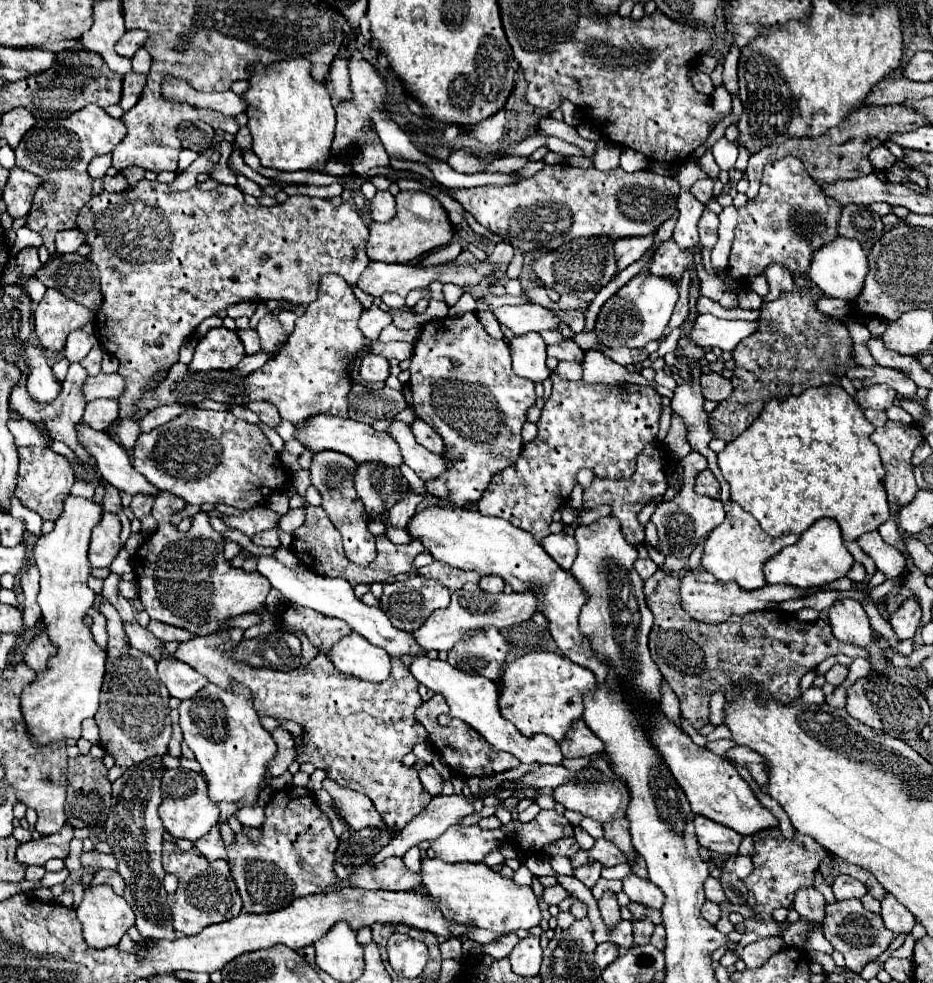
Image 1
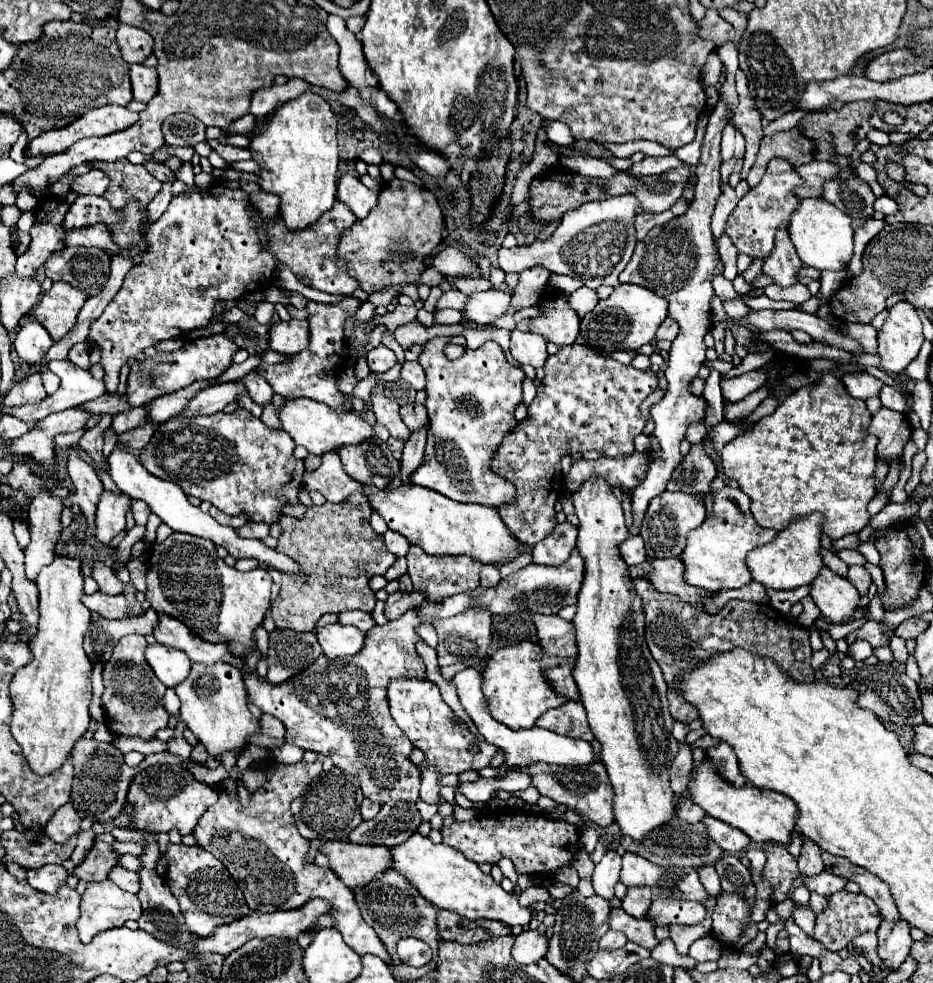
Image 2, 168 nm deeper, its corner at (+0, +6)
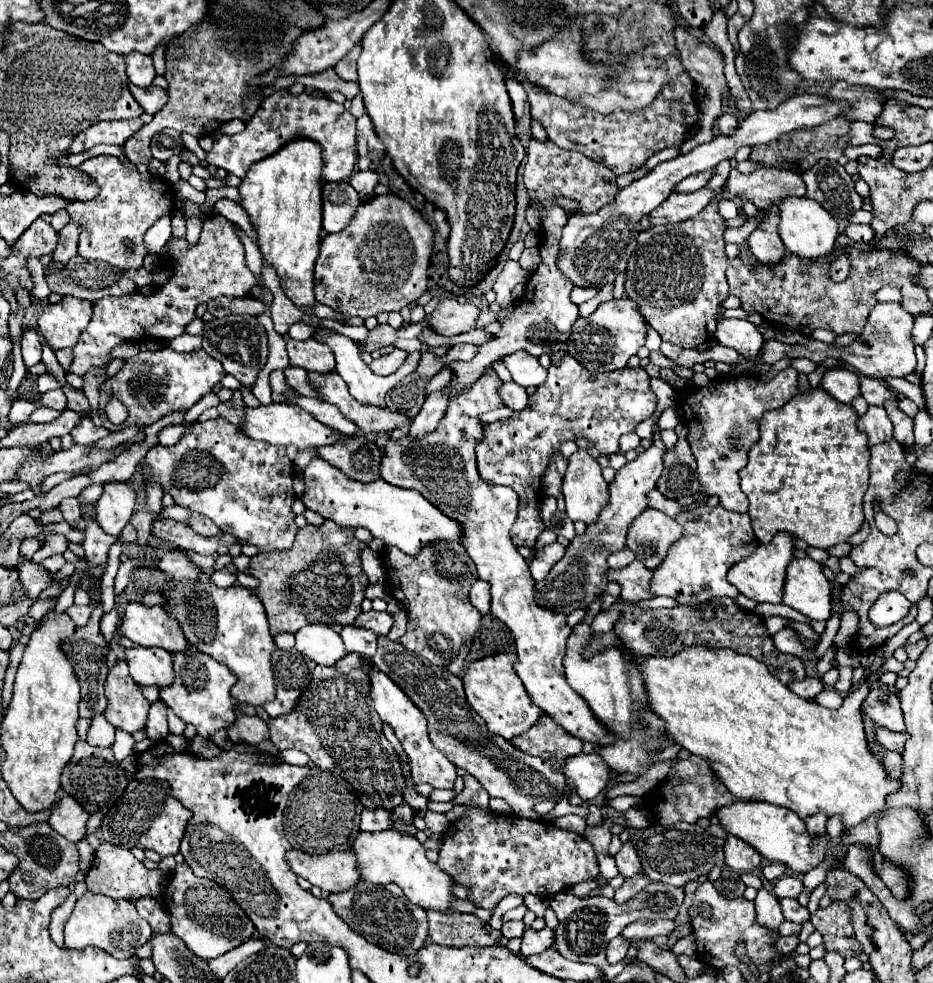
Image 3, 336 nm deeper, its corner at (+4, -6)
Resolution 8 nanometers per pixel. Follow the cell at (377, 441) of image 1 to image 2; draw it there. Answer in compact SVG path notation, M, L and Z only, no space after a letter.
M298 398L292 402L286 402L284 408L278 412L282 420L282 428L294 438L296 444L304 446L310 454L326 454L330 450L338 450L342 446L362 444L366 440L374 438L374 428L360 420L354 412L336 412L334 408L328 408L326 404L320 404L310 398Z

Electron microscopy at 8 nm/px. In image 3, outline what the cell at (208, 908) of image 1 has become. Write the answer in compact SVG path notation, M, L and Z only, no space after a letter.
M178 864L166 884L162 904L172 916L172 932L202 960L218 958L242 942L250 940L256 932L252 920L232 900L232 896L208 878L198 878L188 864Z

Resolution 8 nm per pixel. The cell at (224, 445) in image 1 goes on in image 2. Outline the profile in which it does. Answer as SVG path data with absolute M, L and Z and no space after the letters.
M238 408L232 414L216 412L210 416L188 416L188 418L176 416L176 418L166 420L164 424L158 426L152 440L140 452L140 462L150 474L162 480L172 480L180 484L186 496L208 500L226 514L246 512L250 520L272 524L272 522L278 522L282 514L282 506L286 506L290 498L292 498L292 504L298 502L298 490L302 486L304 464L300 460L296 464L296 458L292 454L294 448L296 444L292 436L288 436L288 432L272 430L264 426L260 418L252 416L248 410Z

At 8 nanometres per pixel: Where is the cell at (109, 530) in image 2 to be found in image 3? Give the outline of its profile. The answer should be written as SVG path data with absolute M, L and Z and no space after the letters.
M108 482L102 488L104 492L96 502L96 520L106 534L120 536L134 514L136 492L126 482Z

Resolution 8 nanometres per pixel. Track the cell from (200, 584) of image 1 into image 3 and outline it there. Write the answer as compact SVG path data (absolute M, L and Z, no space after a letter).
M170 550L160 562L158 568L168 574L166 584L166 604L164 608L174 616L190 644L196 644L204 654L226 664L238 678L232 686L230 696L248 706L264 706L276 698L276 682L272 672L272 652L276 650L274 638L268 630L268 620L264 608L248 588L230 586L218 588L210 582L208 574L198 572L198 566L182 552Z

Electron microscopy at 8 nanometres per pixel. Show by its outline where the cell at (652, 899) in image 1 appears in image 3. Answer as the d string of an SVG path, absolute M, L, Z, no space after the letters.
M630 842L628 844L622 844L622 848L614 856L614 860L616 860L616 866L618 866L618 870L620 870L620 874L624 878L636 876L642 870L640 868L640 858L638 858L638 854L636 854L636 850L634 850L634 846Z

